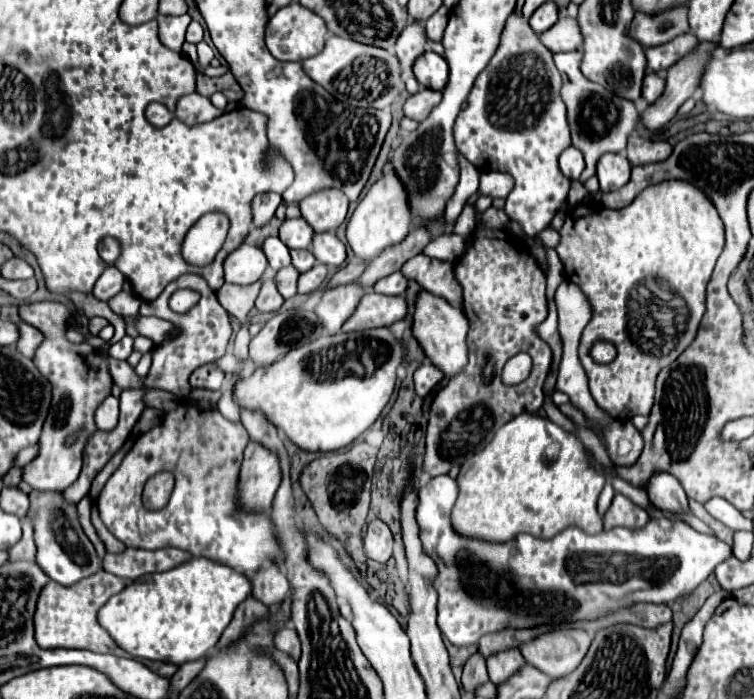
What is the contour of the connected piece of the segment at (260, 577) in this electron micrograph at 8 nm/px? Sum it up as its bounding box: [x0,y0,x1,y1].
[251,567,289,607]

